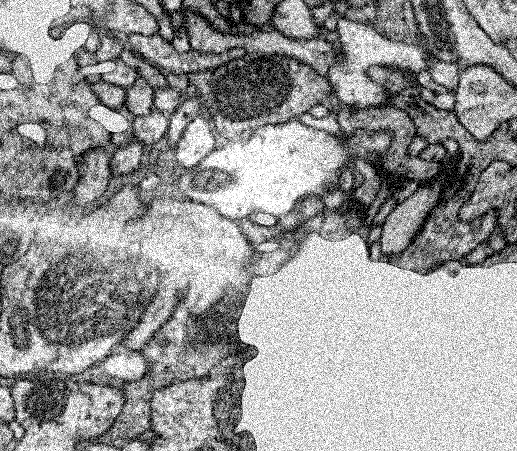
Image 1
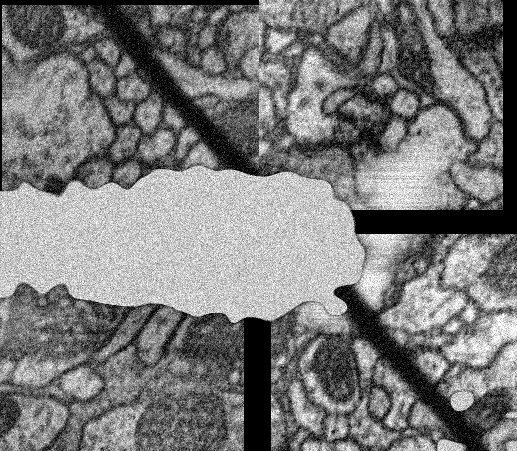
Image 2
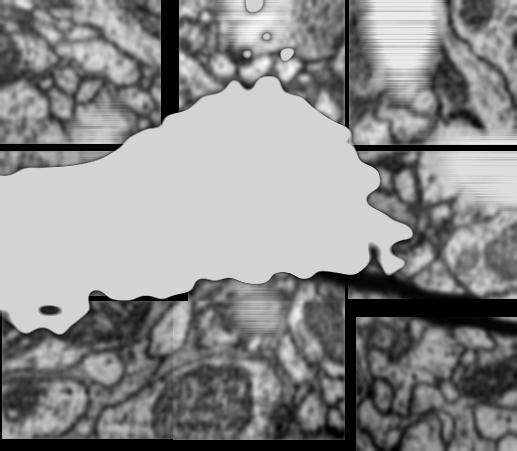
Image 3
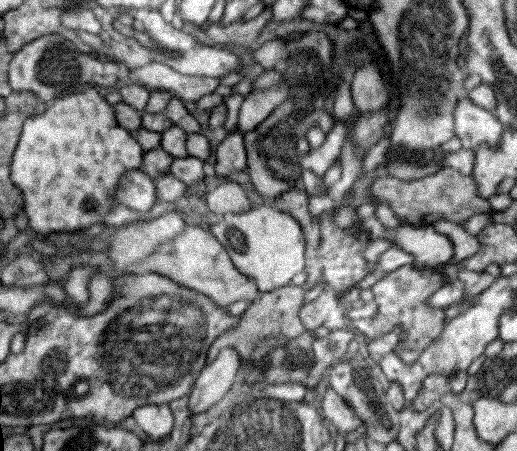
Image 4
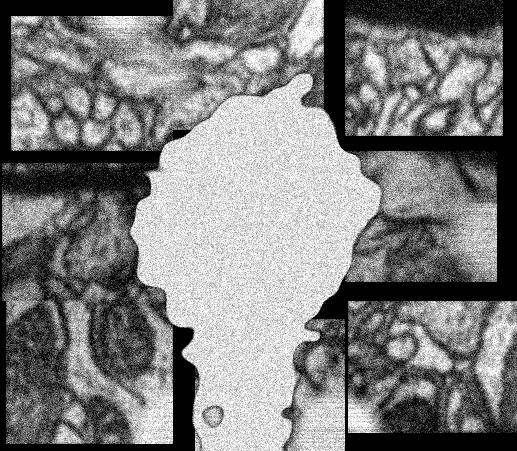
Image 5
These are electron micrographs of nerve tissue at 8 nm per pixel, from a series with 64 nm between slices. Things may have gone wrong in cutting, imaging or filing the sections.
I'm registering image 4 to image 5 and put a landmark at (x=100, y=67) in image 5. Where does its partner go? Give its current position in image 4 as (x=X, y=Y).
(x=154, y=72)

